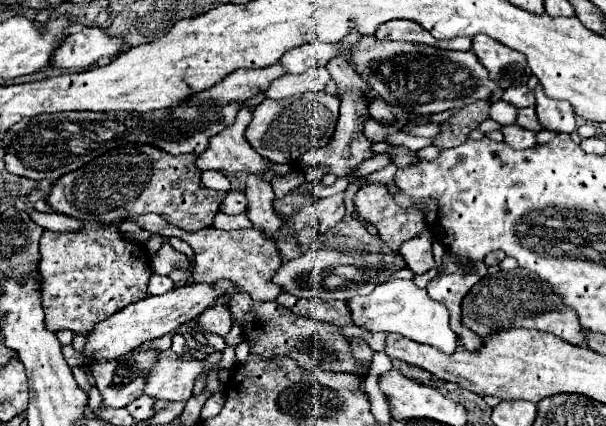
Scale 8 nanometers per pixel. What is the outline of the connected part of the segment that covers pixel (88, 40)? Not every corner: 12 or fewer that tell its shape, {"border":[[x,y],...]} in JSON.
{"border":[[98,27],[64,37],[50,67],[84,69],[116,57],[124,41]]}

